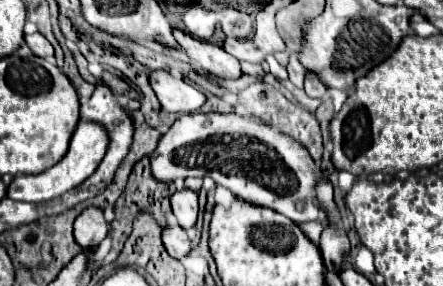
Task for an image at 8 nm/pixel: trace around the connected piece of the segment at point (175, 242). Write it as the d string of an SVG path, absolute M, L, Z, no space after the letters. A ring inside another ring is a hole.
M166 225L162 229L162 243L170 255L182 259L190 253L190 239L180 225Z

